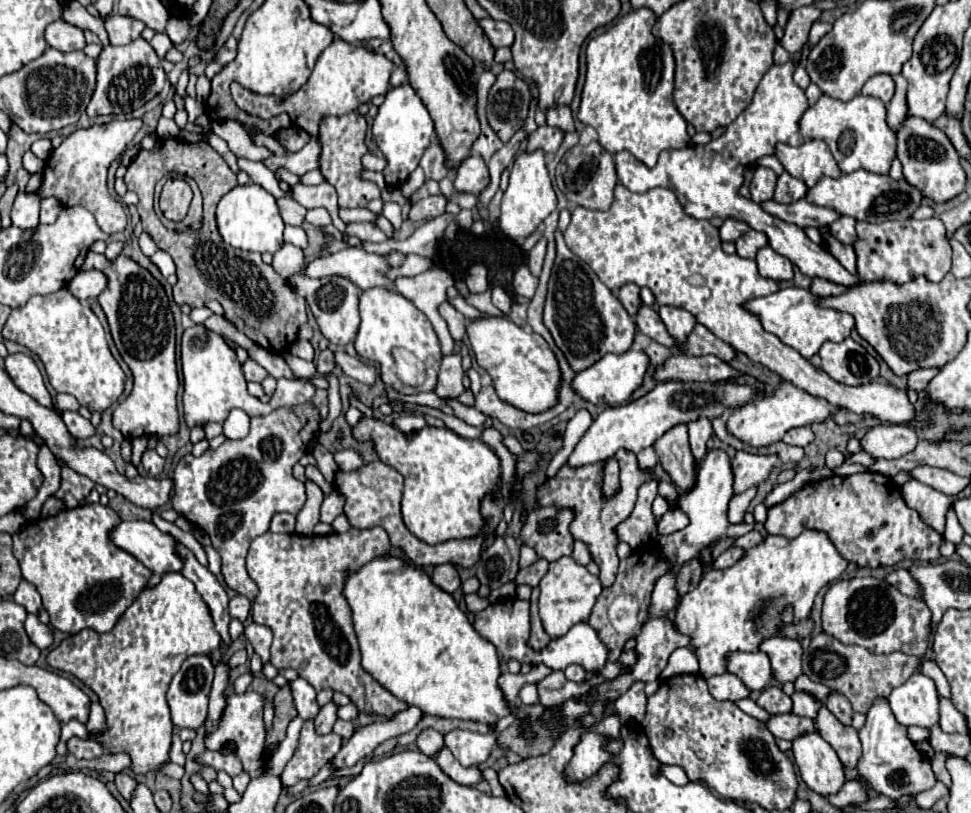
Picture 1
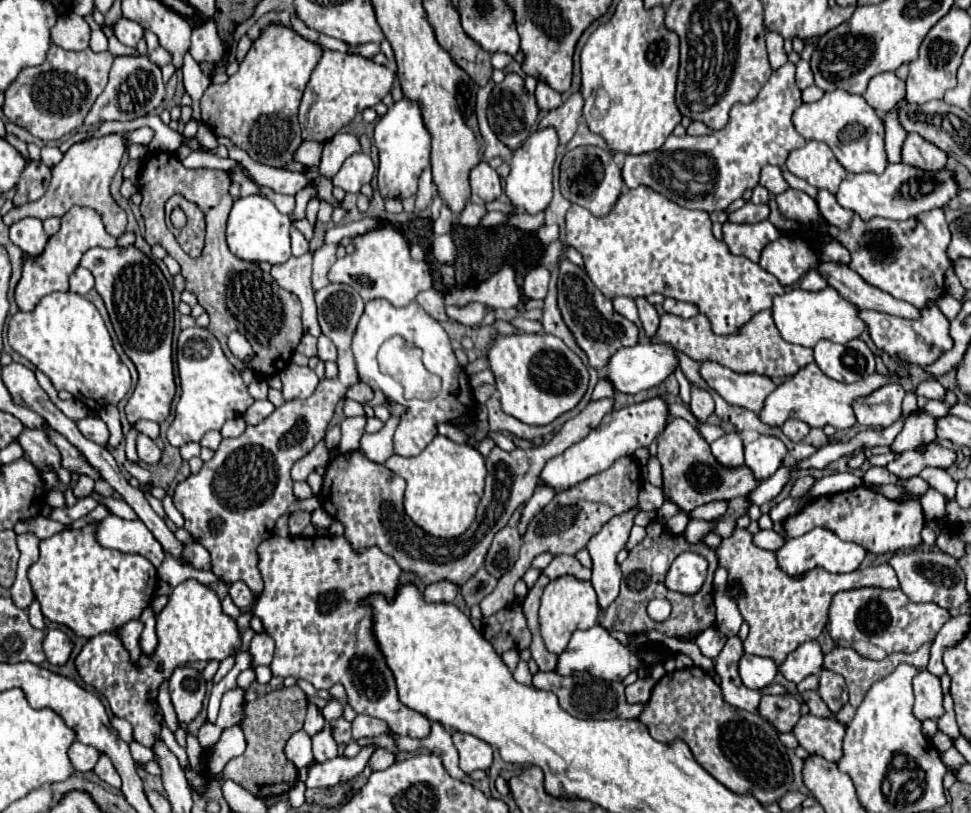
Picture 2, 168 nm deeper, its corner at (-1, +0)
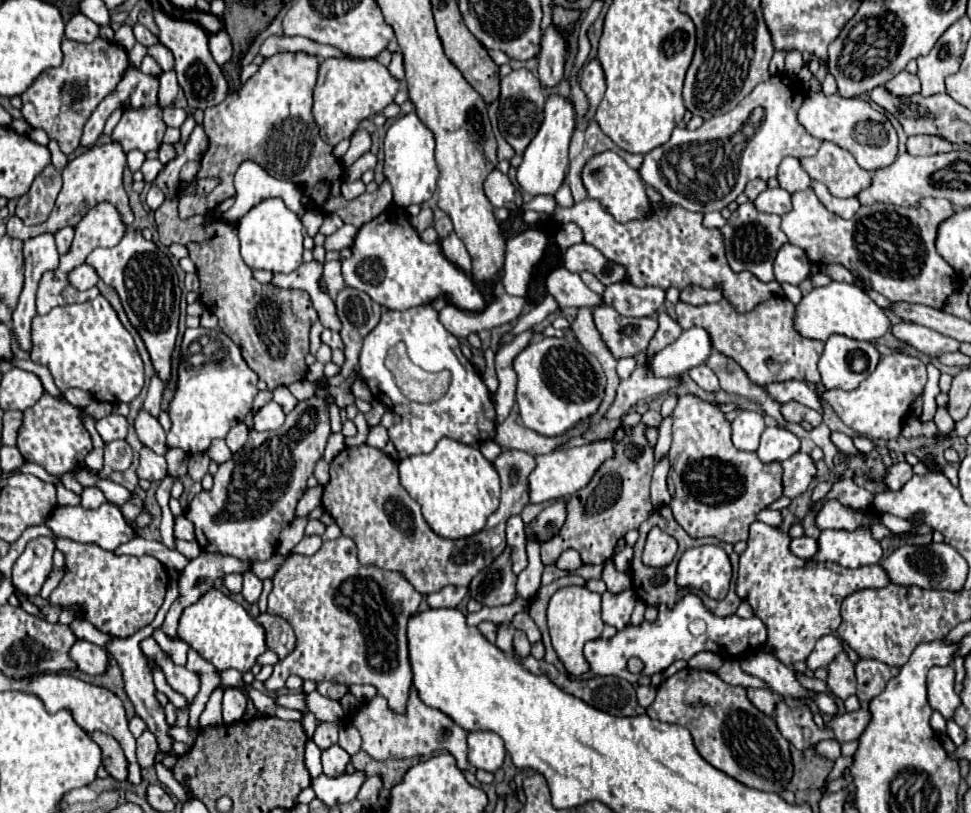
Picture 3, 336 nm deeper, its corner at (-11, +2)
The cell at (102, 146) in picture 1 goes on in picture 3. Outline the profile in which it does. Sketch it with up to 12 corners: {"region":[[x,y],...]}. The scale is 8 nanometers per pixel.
{"region":[[118,143],[90,147],[62,171],[62,191],[42,225],[10,217],[8,235],[58,233],[98,203],[134,221]]}

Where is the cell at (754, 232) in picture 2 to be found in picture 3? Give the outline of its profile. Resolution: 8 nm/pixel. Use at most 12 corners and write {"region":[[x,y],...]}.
{"region":[[752,201],[720,229],[732,271],[774,281],[788,241],[780,217]]}

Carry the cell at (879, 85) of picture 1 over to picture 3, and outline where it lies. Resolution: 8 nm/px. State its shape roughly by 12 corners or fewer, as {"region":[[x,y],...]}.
{"region":[[900,71],[886,83],[892,95],[920,93],[920,79]]}

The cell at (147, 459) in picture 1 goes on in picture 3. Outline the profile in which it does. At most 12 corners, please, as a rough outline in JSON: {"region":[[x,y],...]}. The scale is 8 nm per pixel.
{"region":[[142,409],[134,429],[138,439],[158,455],[166,453],[166,431]]}

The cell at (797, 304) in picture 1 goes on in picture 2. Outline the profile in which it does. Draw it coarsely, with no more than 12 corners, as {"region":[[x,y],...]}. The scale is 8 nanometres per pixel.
{"region":[[832,287],[774,297],[788,343],[848,343],[866,329]]}

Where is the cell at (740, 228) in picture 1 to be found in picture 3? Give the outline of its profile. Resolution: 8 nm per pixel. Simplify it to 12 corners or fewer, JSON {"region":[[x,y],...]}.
{"region":[[766,189],[754,201],[760,211],[784,215],[792,209],[790,193]]}

